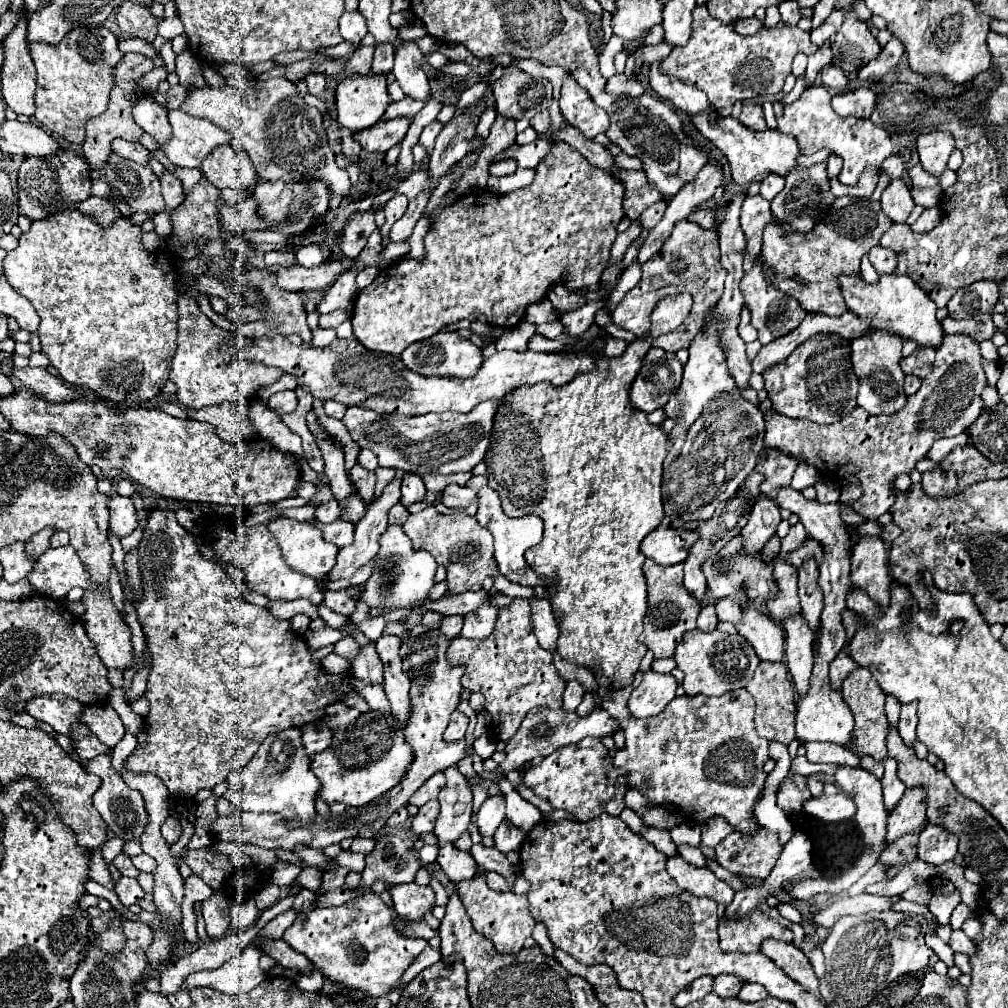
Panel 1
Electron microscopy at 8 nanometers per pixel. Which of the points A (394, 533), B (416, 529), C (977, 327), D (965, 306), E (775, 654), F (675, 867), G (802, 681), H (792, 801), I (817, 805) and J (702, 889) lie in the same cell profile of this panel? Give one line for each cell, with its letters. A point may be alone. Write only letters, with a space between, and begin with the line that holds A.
A
B
C
D
E
F J
G
H
I

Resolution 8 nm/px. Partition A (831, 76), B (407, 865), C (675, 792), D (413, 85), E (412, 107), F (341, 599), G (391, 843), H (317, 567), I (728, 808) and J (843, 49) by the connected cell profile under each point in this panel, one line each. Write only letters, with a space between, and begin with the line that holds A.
A
B G
C I
D
E
F
H
J

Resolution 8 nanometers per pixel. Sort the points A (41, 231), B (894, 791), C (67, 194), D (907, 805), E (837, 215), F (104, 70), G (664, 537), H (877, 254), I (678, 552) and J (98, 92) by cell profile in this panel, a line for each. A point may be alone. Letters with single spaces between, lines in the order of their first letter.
A
B
C
D
E
F J
G I
H

